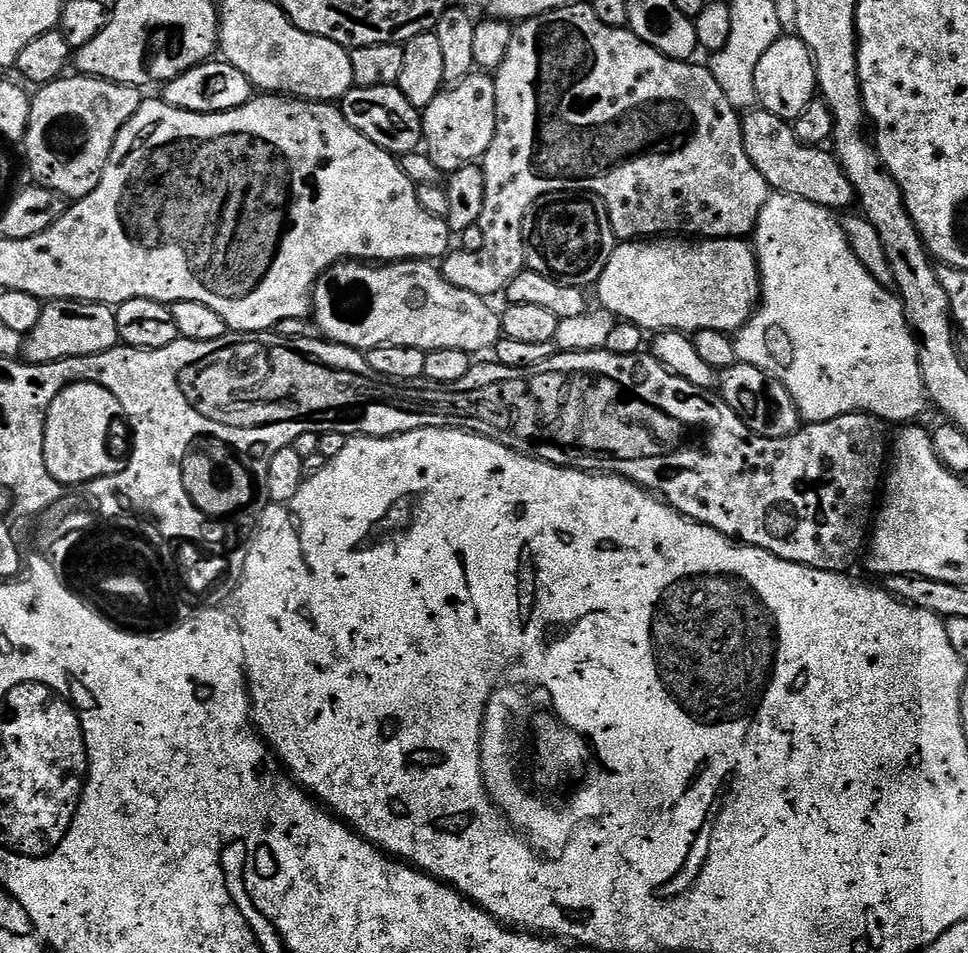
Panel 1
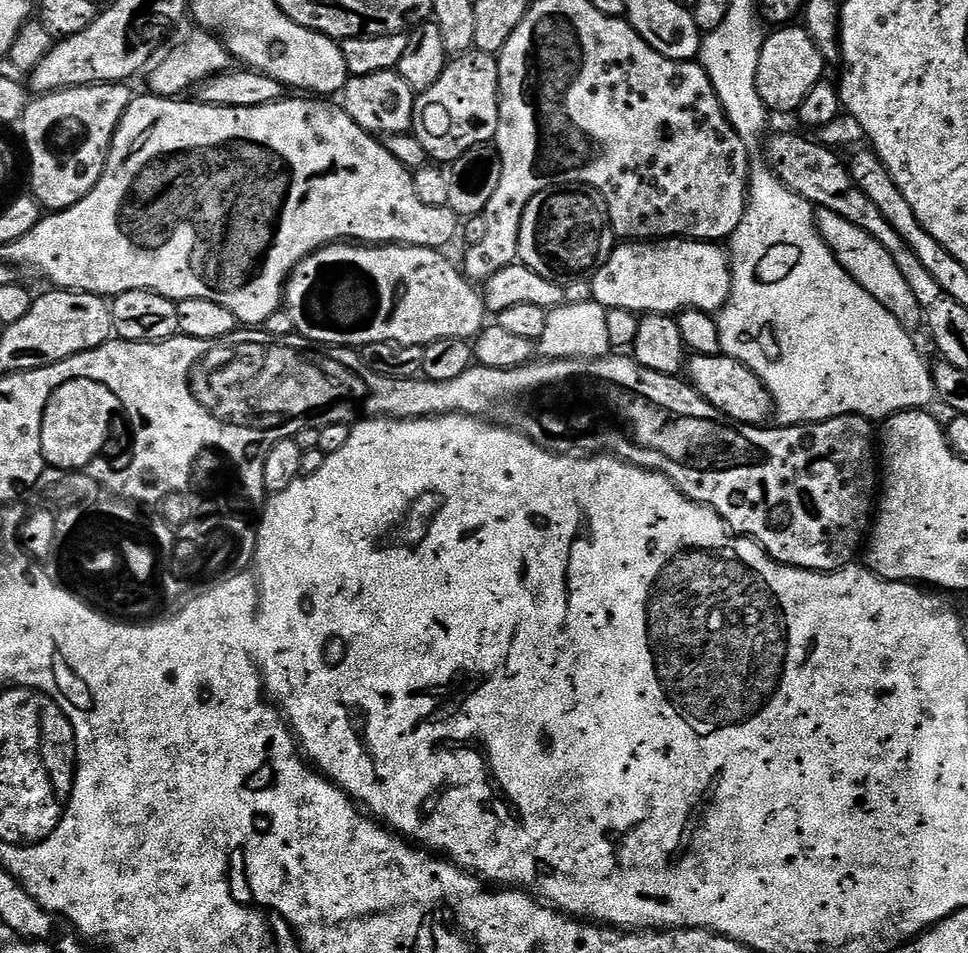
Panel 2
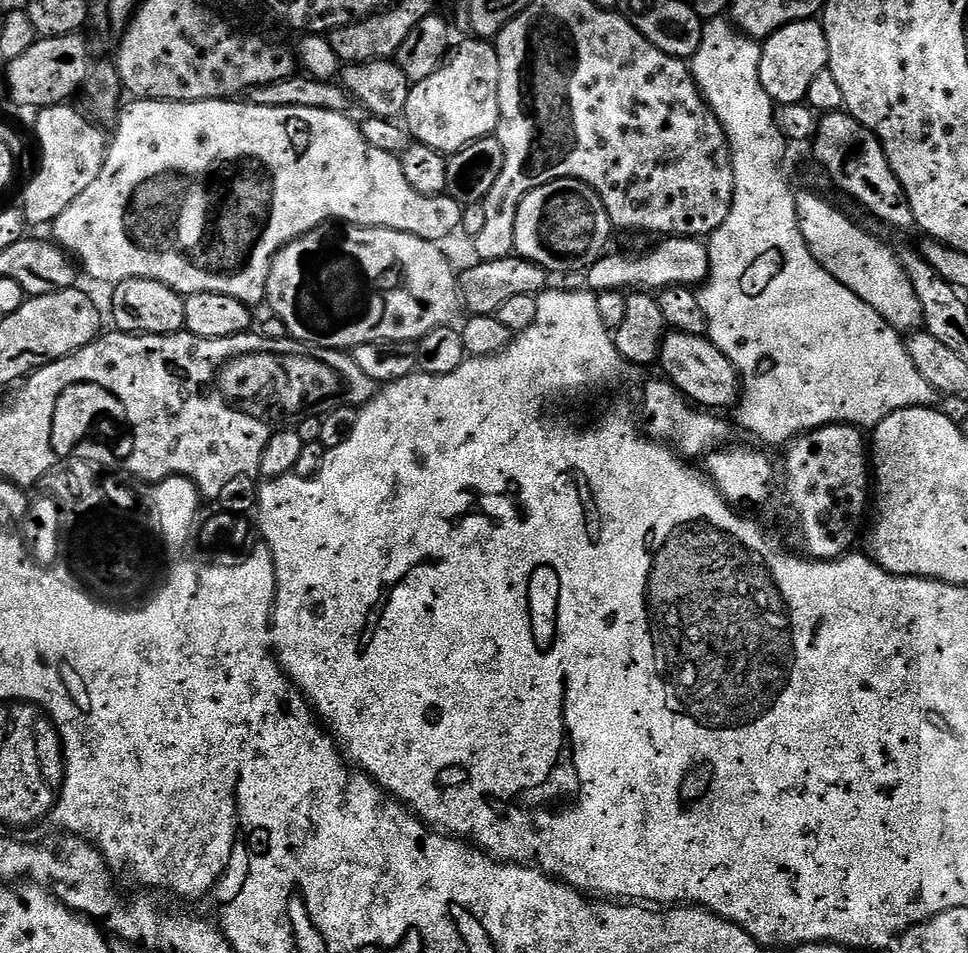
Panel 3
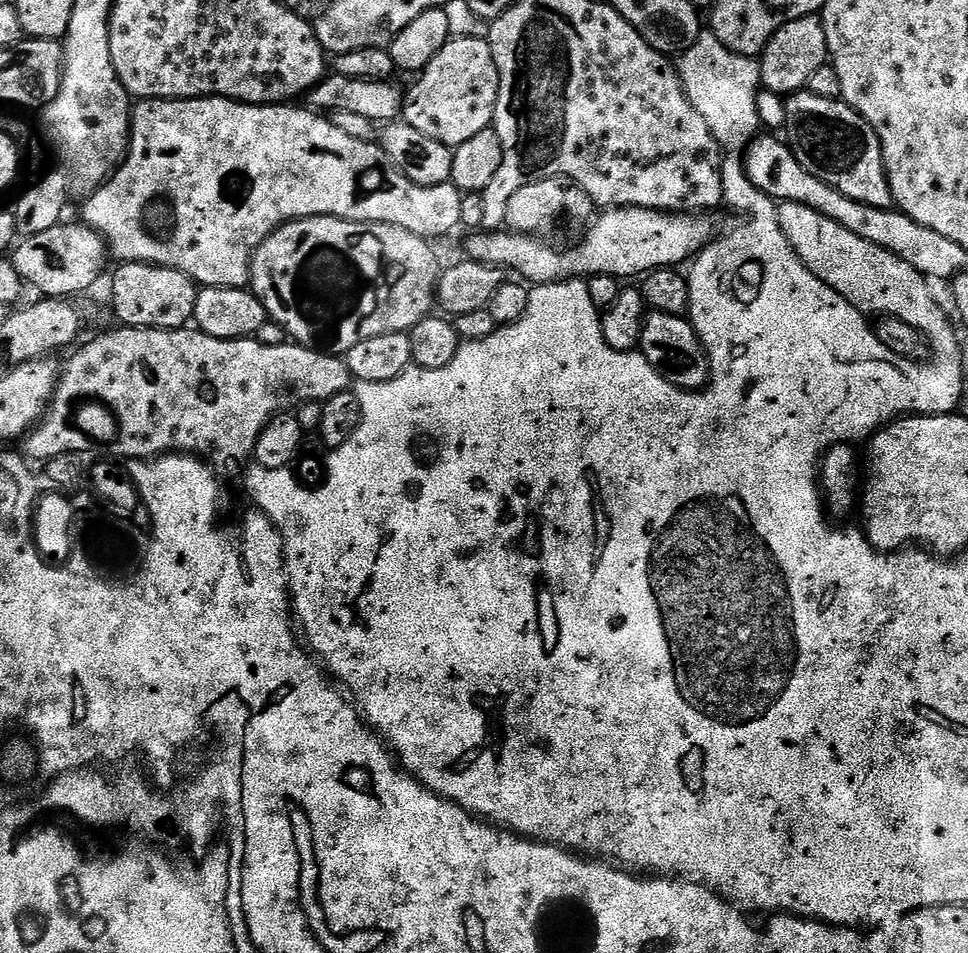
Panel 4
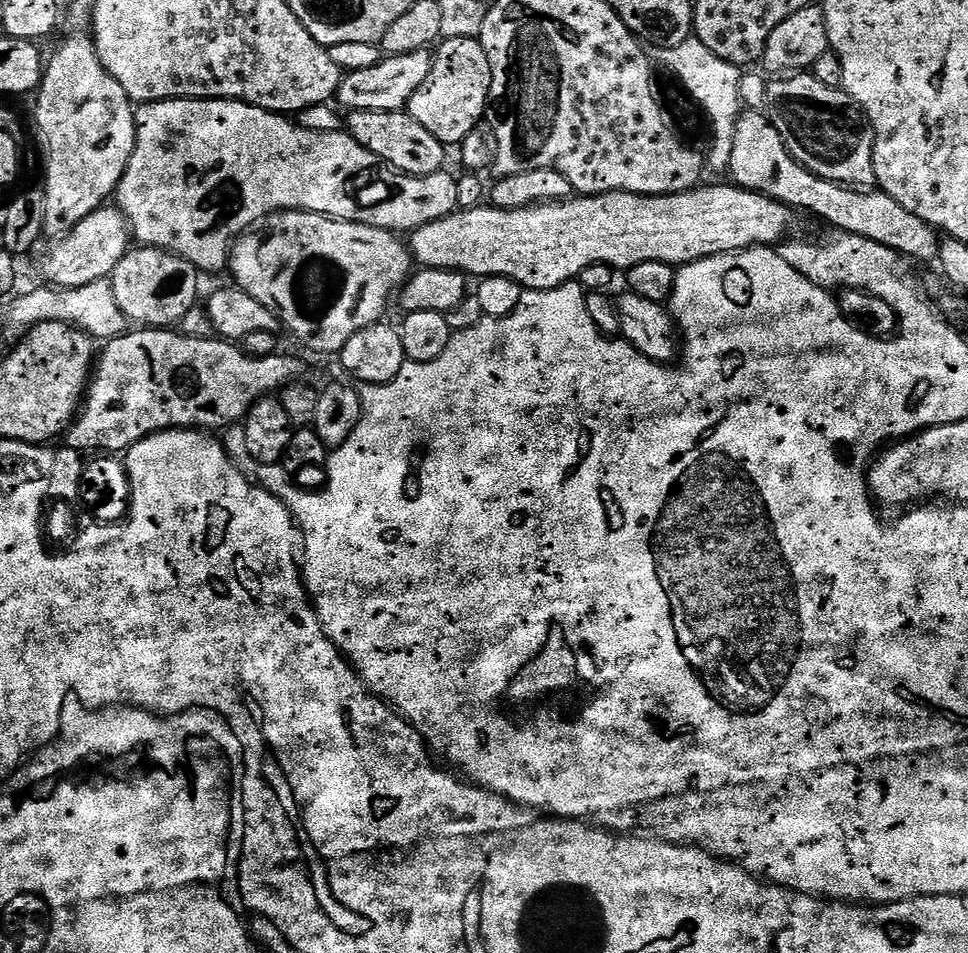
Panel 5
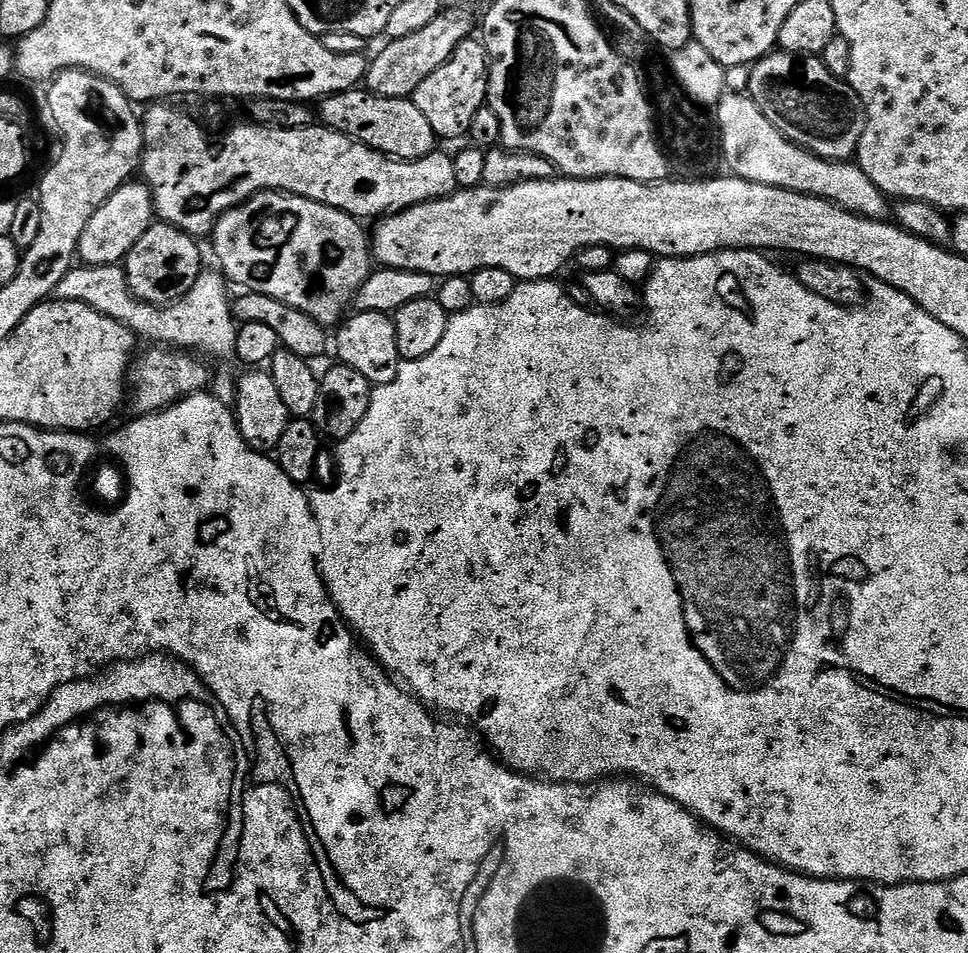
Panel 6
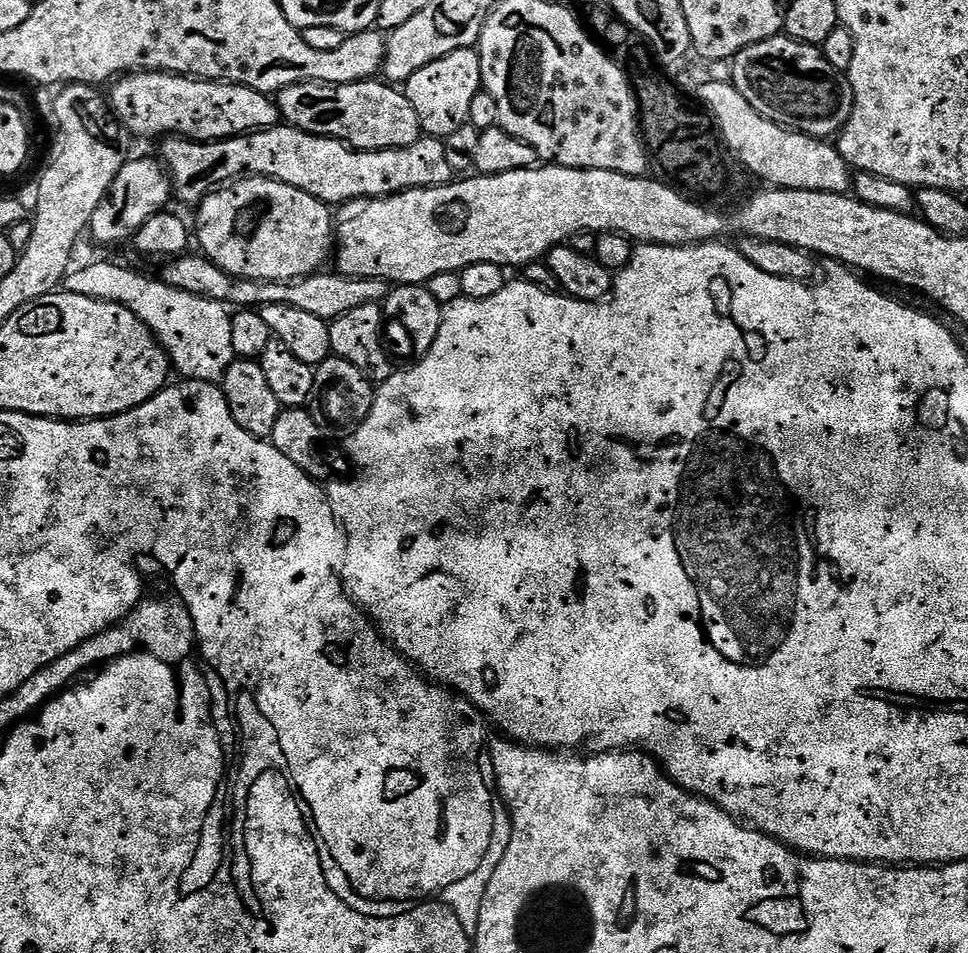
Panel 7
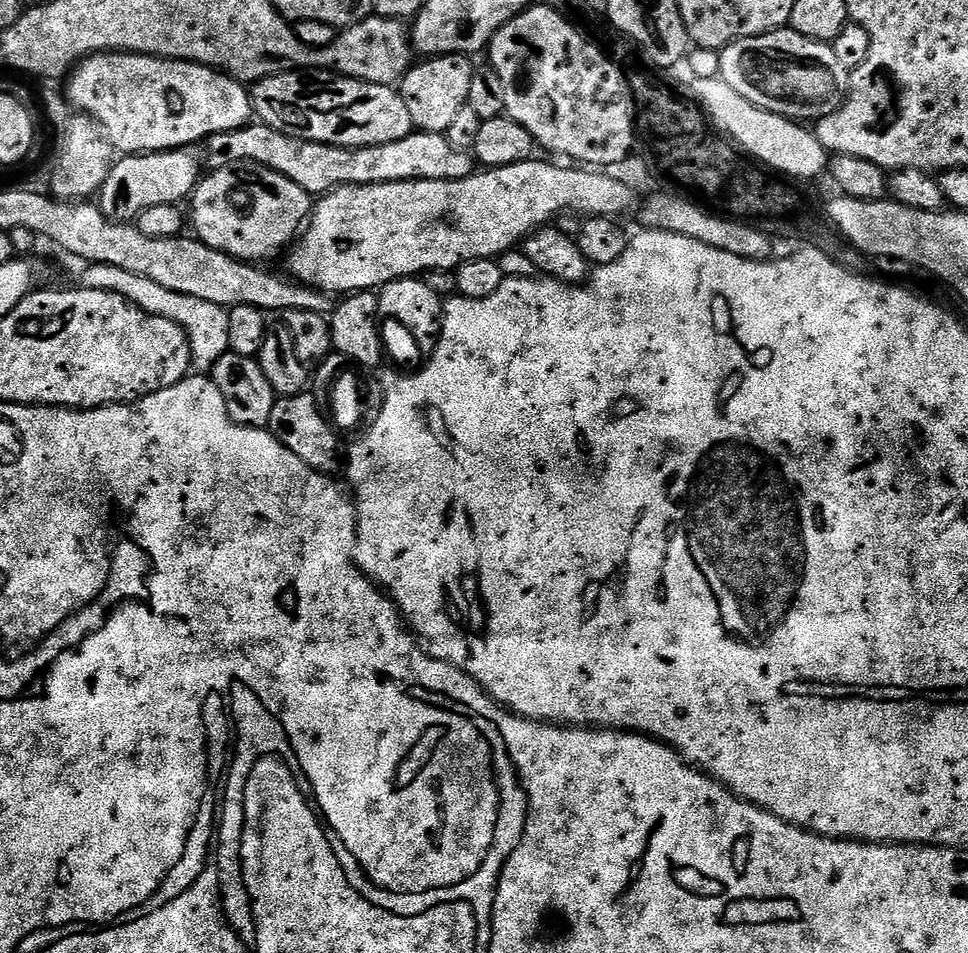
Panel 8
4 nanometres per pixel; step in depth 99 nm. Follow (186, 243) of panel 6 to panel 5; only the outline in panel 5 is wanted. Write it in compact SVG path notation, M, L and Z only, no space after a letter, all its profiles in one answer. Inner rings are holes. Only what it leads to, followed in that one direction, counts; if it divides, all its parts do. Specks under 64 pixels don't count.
M136 246L124 255L122 262L118 262L110 279L116 288L118 306L122 306L122 310L133 325L168 330L183 322L186 314L190 314L190 310L197 307L196 295L200 292L202 276L190 261L177 252L169 252L167 248Z

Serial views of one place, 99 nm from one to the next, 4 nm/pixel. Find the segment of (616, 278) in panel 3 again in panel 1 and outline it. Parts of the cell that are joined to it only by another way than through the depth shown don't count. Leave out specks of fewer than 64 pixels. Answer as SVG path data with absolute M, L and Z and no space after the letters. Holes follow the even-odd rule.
M652 238L649 240L630 240L617 243L614 254L610 254L610 262L606 262L606 270L602 270L600 281L594 286L594 292L600 295L599 307L603 311L611 312L613 316L620 320L628 320L632 324L637 324L639 328L645 329L652 334L662 333L665 329L687 334L695 334L702 330L718 330L719 332L735 334L739 332L743 324L747 324L762 299L760 294L760 266L756 263L756 250L744 238L729 238L726 240L709 240L707 238Z

